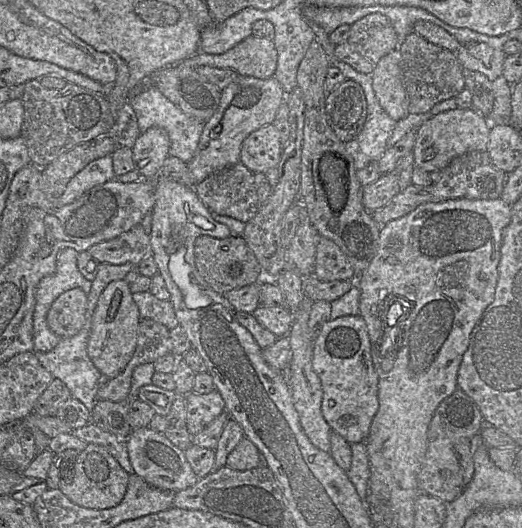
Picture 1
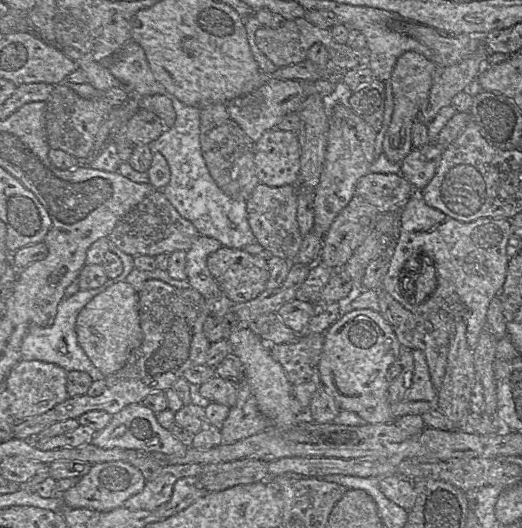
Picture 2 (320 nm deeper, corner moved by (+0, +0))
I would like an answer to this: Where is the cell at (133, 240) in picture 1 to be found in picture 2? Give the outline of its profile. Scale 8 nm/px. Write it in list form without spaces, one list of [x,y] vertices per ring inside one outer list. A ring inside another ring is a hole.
[[[153,189],[136,207],[124,216],[107,236],[111,244],[124,253],[136,257],[156,257],[163,253],[188,251],[199,238],[200,233],[167,200],[161,190]]]

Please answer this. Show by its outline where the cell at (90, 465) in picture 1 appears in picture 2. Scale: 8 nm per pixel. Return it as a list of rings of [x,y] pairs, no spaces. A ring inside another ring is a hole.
[[[125,461],[103,462],[91,465],[89,472],[69,488],[63,497],[67,508],[87,508],[111,511],[123,506],[130,497],[143,491],[146,480],[139,469]]]

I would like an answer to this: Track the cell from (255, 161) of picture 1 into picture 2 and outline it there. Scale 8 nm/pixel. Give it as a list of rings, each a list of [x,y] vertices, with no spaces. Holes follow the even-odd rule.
[[[277,128],[264,132],[255,142],[255,165],[260,183],[272,187],[295,185],[301,166],[297,133]]]

